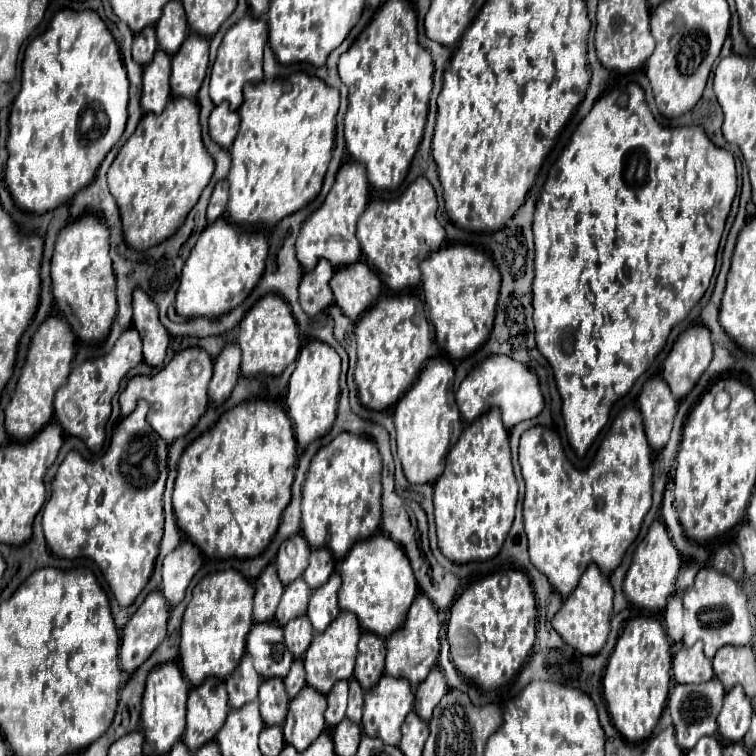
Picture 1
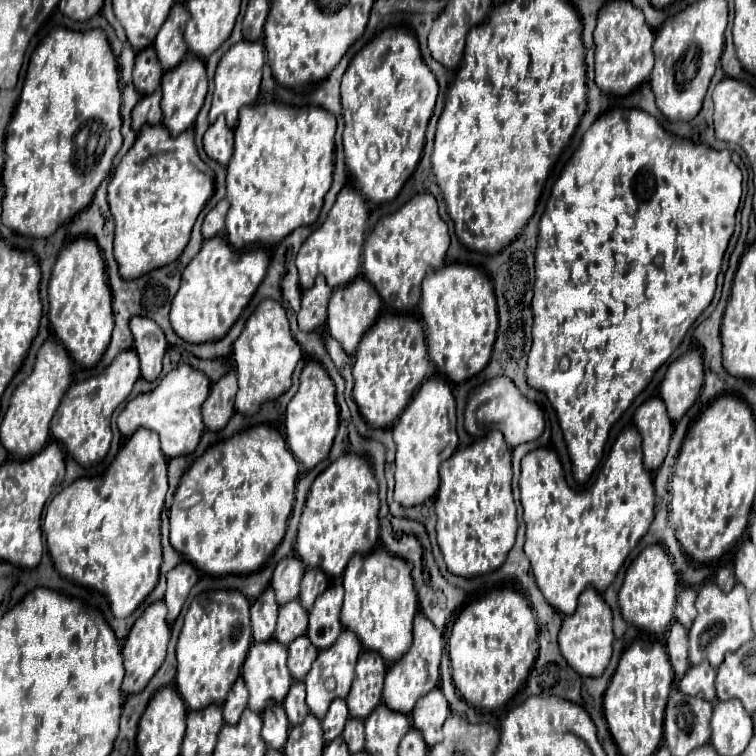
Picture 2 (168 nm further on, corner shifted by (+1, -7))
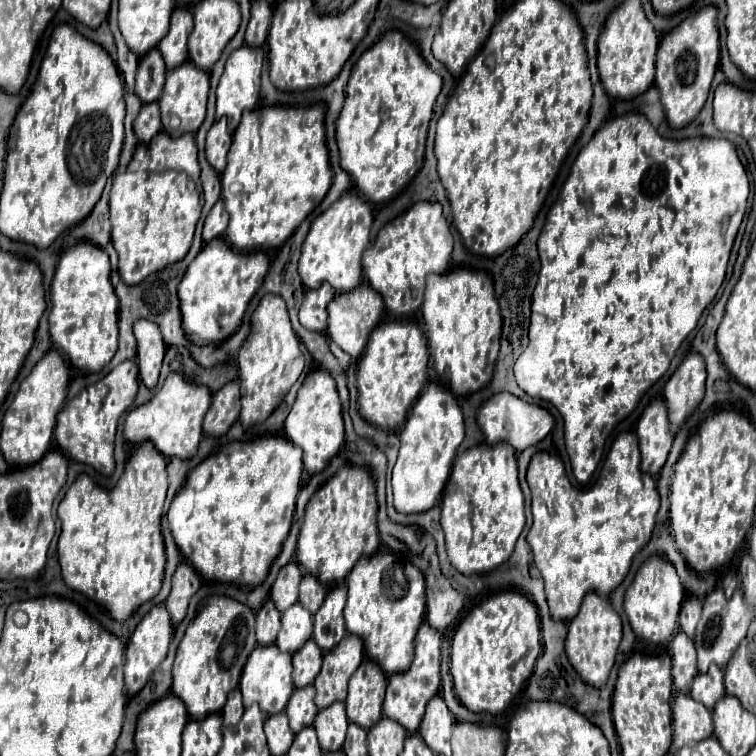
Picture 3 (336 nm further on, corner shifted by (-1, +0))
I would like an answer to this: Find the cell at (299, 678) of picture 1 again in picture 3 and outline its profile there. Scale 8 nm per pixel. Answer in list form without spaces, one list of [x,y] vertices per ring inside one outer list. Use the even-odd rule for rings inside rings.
[[[312,685],[296,687],[292,691],[292,697],[290,697],[288,705],[286,705],[286,715],[288,715],[292,731],[298,733],[304,725],[312,725],[314,715],[318,713],[314,697],[316,697],[316,691],[314,691]]]

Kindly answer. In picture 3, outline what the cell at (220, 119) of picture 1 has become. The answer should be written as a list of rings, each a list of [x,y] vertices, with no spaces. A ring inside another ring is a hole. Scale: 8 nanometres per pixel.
[[[222,117],[222,119],[218,119],[210,127],[210,131],[206,135],[206,157],[208,157],[208,163],[218,173],[222,173],[226,169],[226,159],[228,159],[230,143],[232,143],[232,135],[228,133],[226,117]]]

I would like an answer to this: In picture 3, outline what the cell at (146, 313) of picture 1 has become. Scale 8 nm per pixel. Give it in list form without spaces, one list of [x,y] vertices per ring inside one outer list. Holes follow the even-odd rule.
[[[140,319],[134,323],[134,335],[138,341],[136,363],[138,363],[140,379],[144,381],[146,387],[154,387],[158,383],[162,359],[166,353],[164,337],[160,333],[160,327],[146,319]]]

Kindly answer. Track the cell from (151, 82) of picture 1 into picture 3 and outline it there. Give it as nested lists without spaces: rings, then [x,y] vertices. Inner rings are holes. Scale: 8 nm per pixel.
[[[158,101],[146,103],[140,109],[140,115],[134,119],[134,133],[138,141],[148,143],[154,135],[162,131],[162,121],[160,121],[160,107]]]

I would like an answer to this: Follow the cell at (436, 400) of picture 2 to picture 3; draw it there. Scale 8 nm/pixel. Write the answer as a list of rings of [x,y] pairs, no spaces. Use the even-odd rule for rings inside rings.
[[[436,381],[428,383],[416,399],[400,431],[400,453],[392,469],[394,507],[400,513],[422,513],[440,501],[442,489],[450,477],[456,449],[464,439],[462,409],[454,393]]]

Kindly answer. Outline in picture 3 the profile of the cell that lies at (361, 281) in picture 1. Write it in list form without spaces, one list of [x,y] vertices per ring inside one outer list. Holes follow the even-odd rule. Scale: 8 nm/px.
[[[362,283],[354,291],[340,293],[332,299],[332,303],[328,307],[328,329],[326,329],[326,333],[352,359],[358,359],[366,347],[366,339],[368,339],[370,331],[380,323],[382,315],[384,315],[382,295],[378,291],[374,291],[368,283]]]

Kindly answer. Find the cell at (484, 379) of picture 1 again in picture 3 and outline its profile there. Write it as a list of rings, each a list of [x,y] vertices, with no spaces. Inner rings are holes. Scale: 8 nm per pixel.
[[[496,393],[492,395],[488,401],[484,401],[478,409],[476,415],[476,423],[480,425],[480,429],[484,431],[486,443],[494,445],[498,441],[506,441],[510,443],[516,451],[524,451],[530,445],[536,445],[538,441],[542,441],[550,429],[554,427],[554,419],[548,411],[544,411],[538,405],[532,403],[524,403],[522,399],[518,399],[512,393]]]

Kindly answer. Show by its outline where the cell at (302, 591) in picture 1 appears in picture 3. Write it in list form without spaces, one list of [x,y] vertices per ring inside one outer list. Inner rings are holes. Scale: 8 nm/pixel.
[[[294,603],[290,609],[282,613],[282,629],[278,633],[276,645],[282,647],[282,651],[294,653],[306,643],[306,639],[312,637],[312,613],[306,611],[300,603]]]

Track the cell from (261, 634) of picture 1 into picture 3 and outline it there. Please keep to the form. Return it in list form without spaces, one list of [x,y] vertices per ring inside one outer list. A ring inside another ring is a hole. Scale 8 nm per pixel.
[[[256,645],[254,647],[254,651],[250,653],[250,657],[244,665],[242,679],[240,679],[244,707],[258,705],[260,711],[264,711],[266,715],[276,715],[276,713],[284,711],[284,707],[292,695],[292,689],[294,689],[290,659],[292,659],[292,655],[286,651],[280,651],[278,645]]]

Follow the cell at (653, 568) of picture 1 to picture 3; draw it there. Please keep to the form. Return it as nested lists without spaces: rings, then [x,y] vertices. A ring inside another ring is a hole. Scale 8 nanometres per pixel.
[[[650,555],[638,569],[624,595],[624,611],[634,633],[652,643],[664,643],[678,629],[678,613],[684,601],[684,587],[678,579],[674,565],[660,555]]]

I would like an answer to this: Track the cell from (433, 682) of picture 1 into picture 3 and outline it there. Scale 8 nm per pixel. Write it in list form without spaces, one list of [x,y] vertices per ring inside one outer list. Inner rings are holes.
[[[434,695],[434,699],[426,705],[426,713],[418,727],[418,735],[426,741],[426,745],[434,753],[444,753],[450,743],[450,731],[456,723],[454,715],[448,711],[442,695]]]

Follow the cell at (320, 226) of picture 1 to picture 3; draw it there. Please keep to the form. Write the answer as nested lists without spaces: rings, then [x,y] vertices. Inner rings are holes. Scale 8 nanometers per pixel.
[[[348,189],[342,197],[330,205],[322,215],[312,221],[310,233],[302,243],[302,255],[298,263],[298,273],[308,289],[320,287],[324,281],[336,291],[352,291],[362,283],[362,253],[370,241],[372,209],[368,201],[358,195],[358,191]]]

